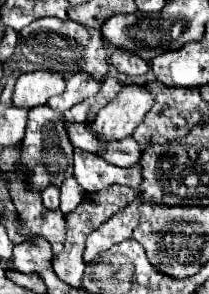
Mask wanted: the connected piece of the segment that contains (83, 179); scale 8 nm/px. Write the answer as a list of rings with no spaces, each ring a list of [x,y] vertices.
[[[75,148],[75,178],[85,192],[99,192],[113,184],[137,188],[141,184],[141,166],[119,168],[105,162],[99,154]]]

